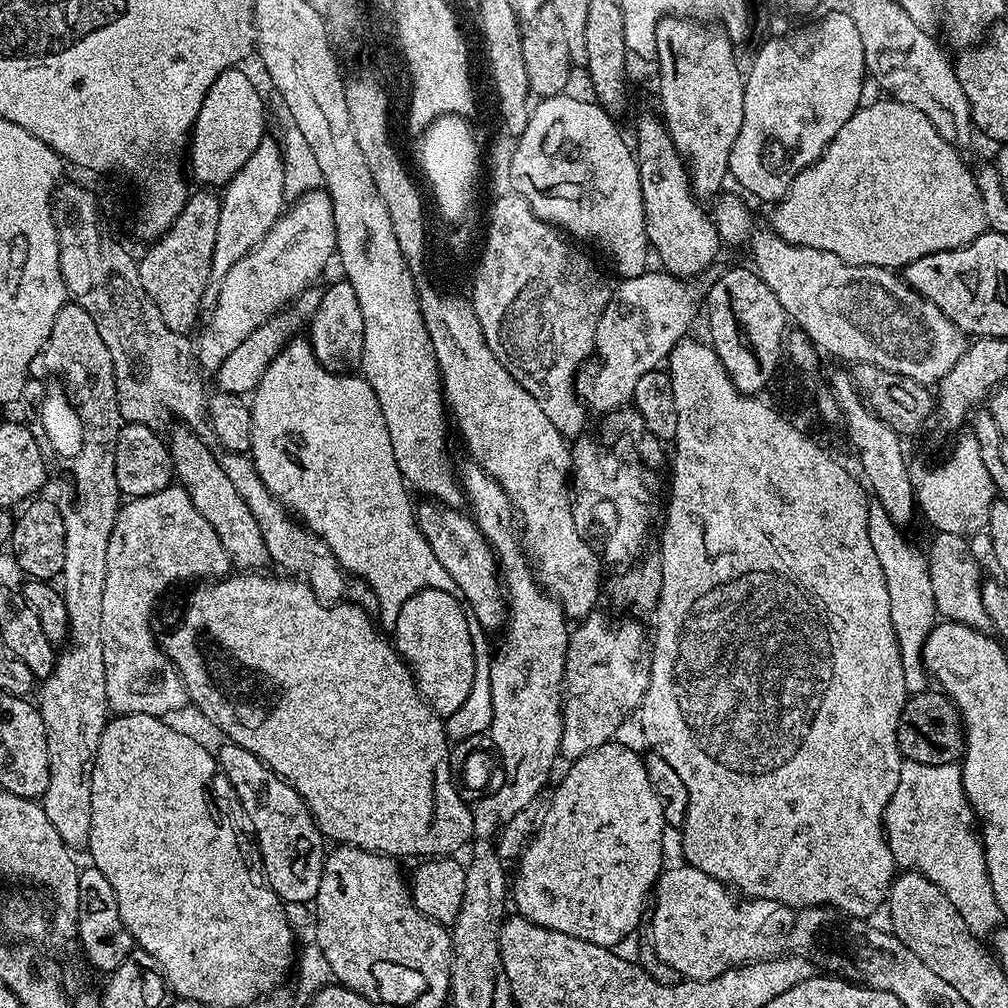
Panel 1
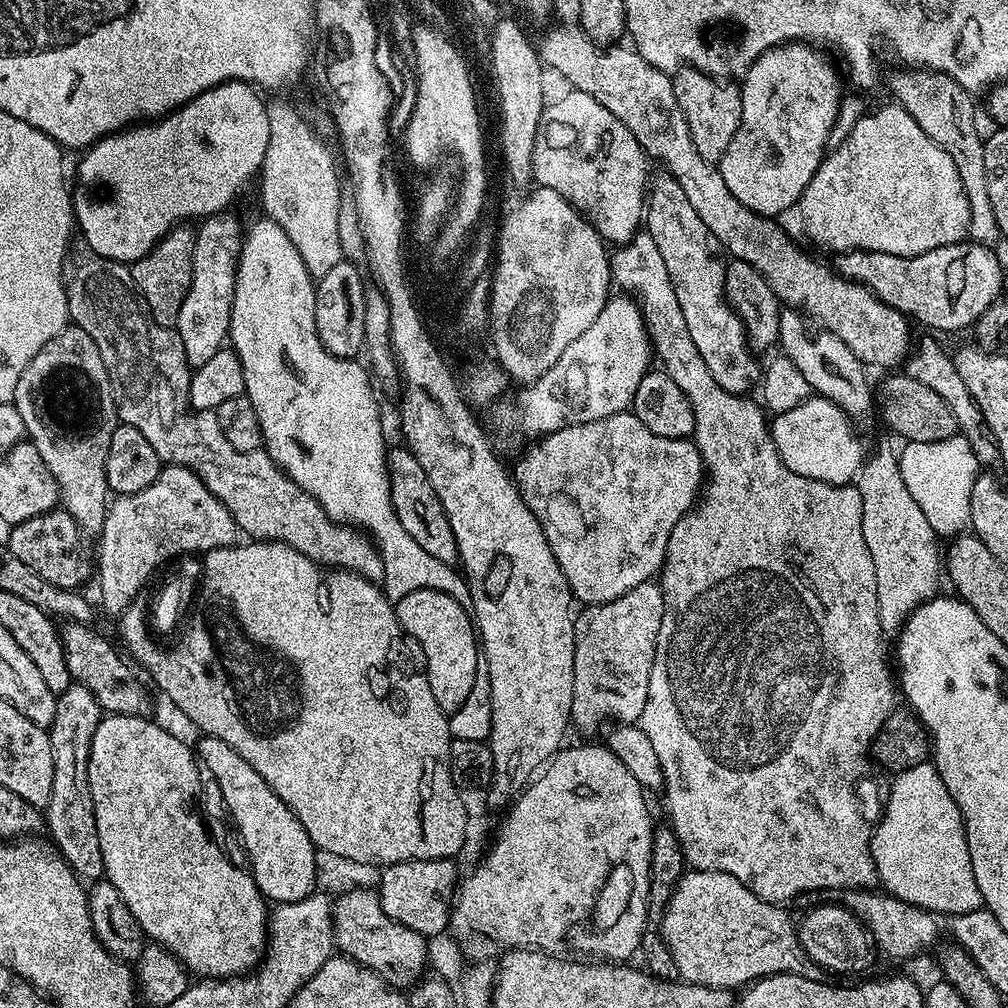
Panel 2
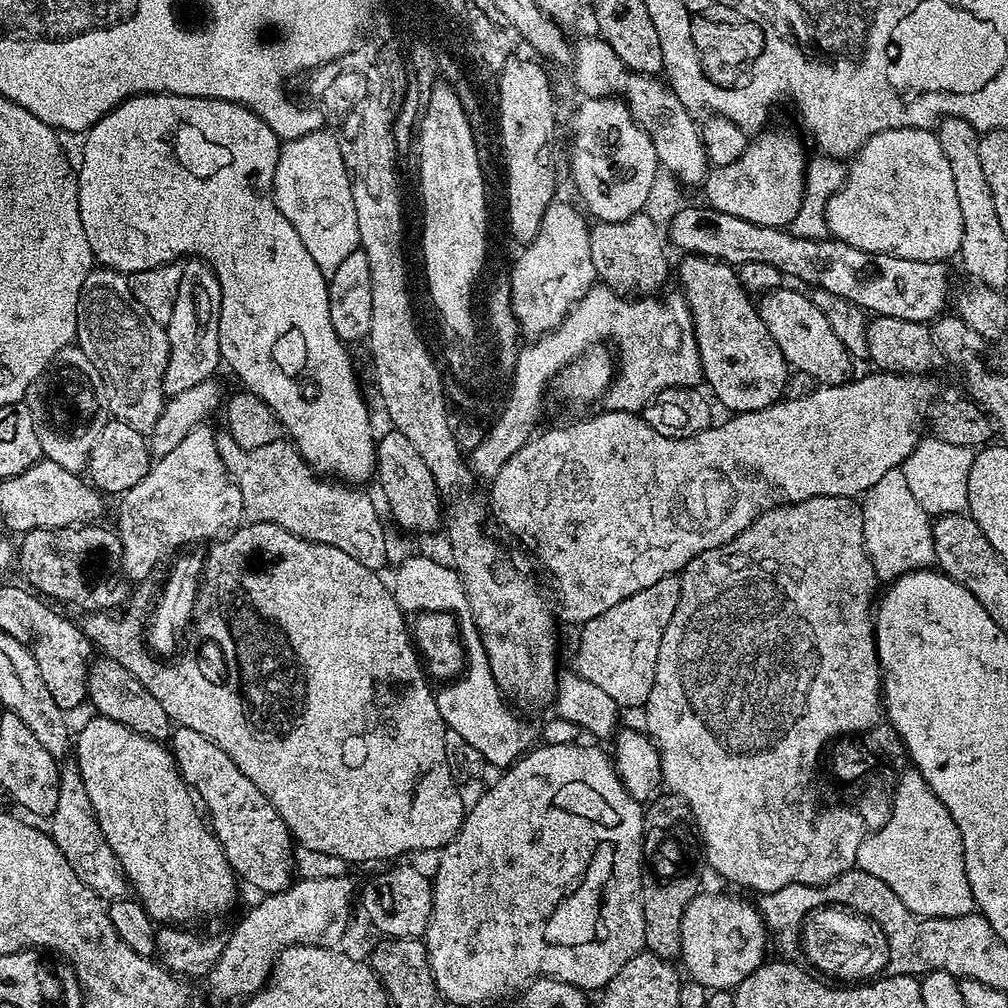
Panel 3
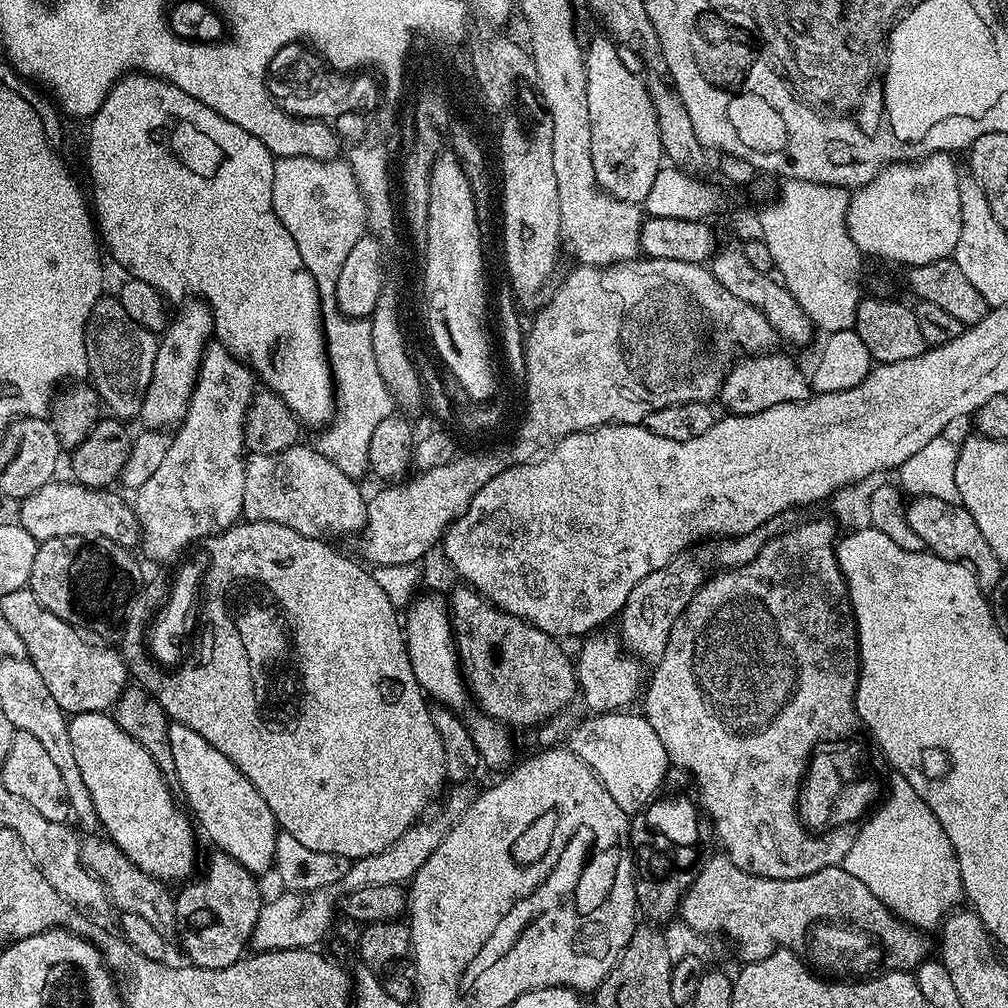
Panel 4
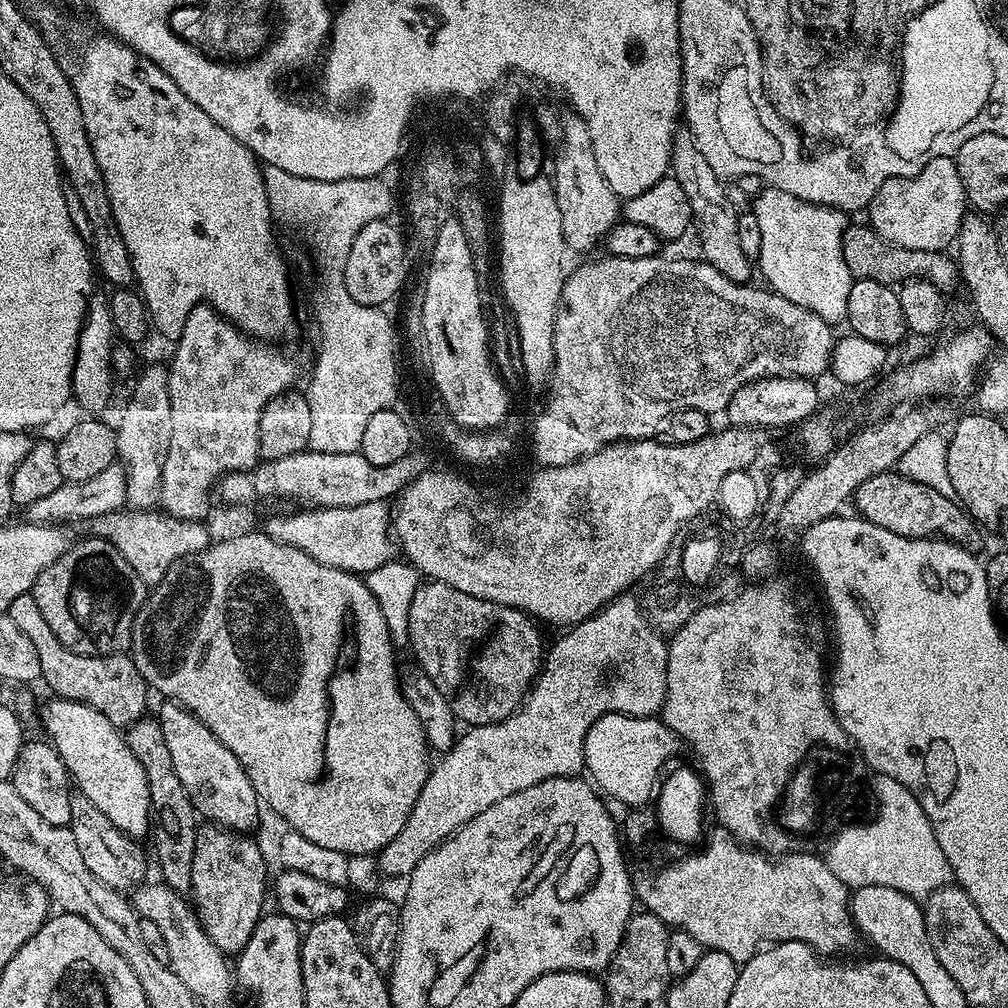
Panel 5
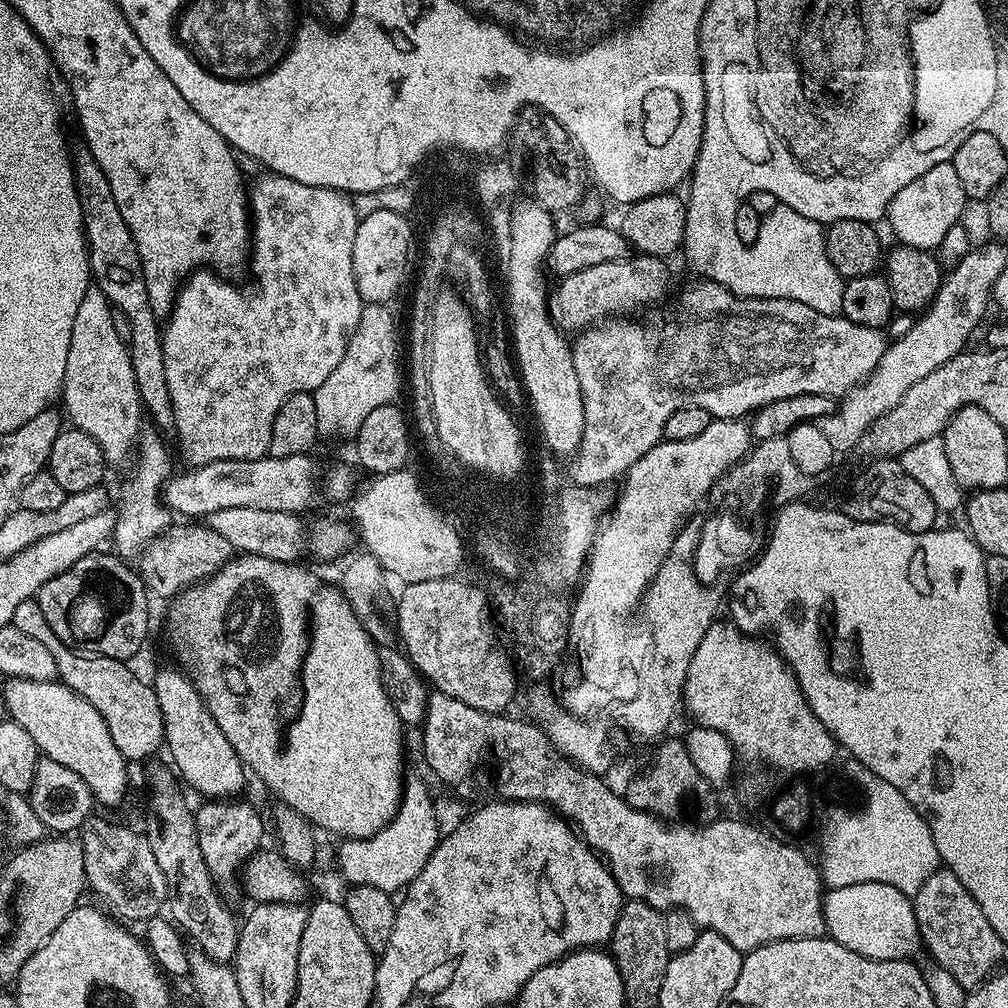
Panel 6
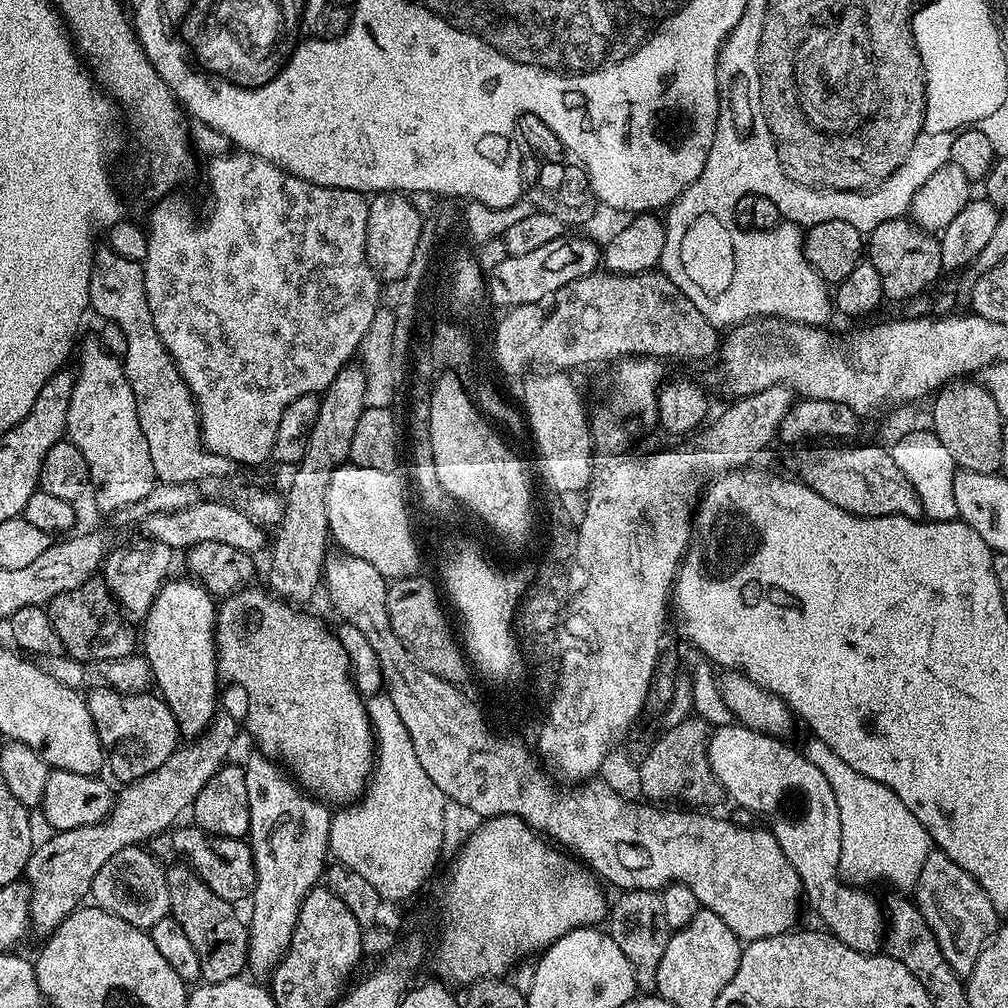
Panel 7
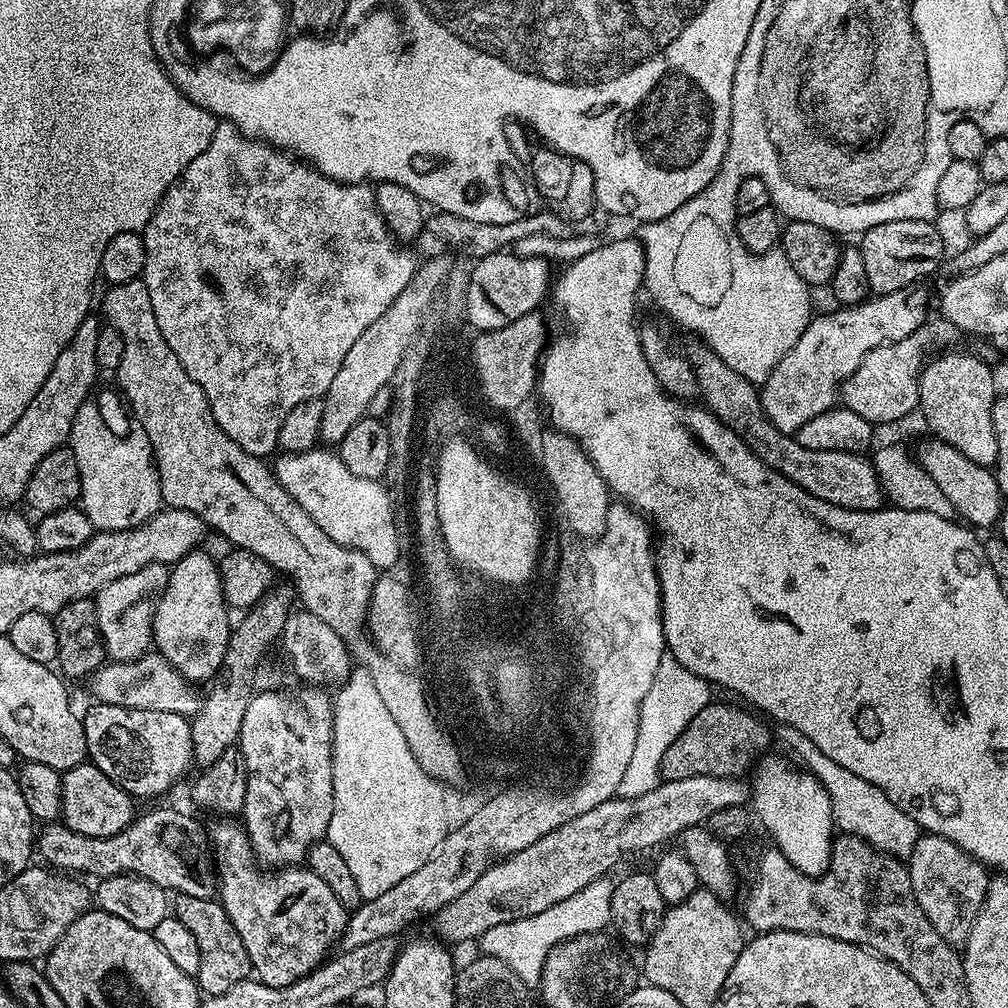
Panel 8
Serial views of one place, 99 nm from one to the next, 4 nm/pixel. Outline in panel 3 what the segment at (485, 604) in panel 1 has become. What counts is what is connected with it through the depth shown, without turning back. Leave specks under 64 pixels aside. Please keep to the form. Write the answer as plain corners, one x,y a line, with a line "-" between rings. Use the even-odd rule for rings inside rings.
388,430
376,441
375,479
380,480
383,492
387,495
392,511
392,520
400,523
410,532
432,532
442,524
442,497
436,489
434,474
430,474
426,462
418,454
418,449
411,444
406,434

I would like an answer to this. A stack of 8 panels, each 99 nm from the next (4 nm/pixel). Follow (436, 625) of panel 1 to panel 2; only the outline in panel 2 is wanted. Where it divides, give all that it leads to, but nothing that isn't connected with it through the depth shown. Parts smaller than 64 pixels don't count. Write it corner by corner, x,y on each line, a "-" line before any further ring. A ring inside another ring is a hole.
419,587
418,590
410,590
406,598
395,601
394,607
405,637
412,639
413,636
424,655
423,667
434,702
438,702
446,714
456,712
466,698
470,698
470,690
474,682
478,682
478,674
485,672
484,647
480,631
476,629
472,597
460,597
455,588

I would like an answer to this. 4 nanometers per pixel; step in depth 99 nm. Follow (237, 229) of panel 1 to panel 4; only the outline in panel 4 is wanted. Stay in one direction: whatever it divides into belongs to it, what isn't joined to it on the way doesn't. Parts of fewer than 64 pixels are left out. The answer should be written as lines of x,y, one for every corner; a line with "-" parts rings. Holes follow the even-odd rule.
189,298
177,308
180,309
176,316
174,312
159,337
158,354
154,358
154,374
142,398
138,420
139,423
144,423
141,425
148,430
164,430
167,429
167,424
175,425
184,419
184,410
188,407
188,399
196,385
200,359
214,332
212,311
203,300

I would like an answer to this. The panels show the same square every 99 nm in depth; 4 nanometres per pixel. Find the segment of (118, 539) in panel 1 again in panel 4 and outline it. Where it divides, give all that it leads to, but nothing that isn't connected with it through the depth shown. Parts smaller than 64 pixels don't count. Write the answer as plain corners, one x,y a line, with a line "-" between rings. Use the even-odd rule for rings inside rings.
219,342
209,343
205,347
196,385
184,410
184,419
179,421
175,429
177,432
172,436
170,450
166,450
166,458
162,458
158,470
154,470
154,474
150,474
150,478
146,478
146,482
142,482
142,486
134,492
134,509
140,523
142,549
150,559
155,562
171,561
168,560
171,556
179,557
189,546
205,537
228,531
241,519
246,486
244,418
256,391
258,380
247,364
242,363
237,356
231,356

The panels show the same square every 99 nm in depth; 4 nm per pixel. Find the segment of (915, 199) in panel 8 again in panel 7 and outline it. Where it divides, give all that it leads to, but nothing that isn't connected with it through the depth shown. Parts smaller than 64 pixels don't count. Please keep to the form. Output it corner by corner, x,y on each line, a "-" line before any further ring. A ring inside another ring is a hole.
916,142
914,144
914,152
908,156
906,164
898,170
898,174
884,188
880,188
872,196
818,194
818,192
814,192
812,210
816,210
818,222
830,222
831,220
850,222
850,226
854,226
862,234
867,234
878,226
882,226
882,222
901,219
911,209
914,202
914,194
918,194
918,190
924,185
926,178
930,178
930,174
934,174
934,170
938,170
943,164
949,163
952,148
946,148
946,154
942,154
942,158
938,158
938,154
934,156
930,150
922,150
922,154
920,154
922,158
920,158
918,152
920,152
920,144

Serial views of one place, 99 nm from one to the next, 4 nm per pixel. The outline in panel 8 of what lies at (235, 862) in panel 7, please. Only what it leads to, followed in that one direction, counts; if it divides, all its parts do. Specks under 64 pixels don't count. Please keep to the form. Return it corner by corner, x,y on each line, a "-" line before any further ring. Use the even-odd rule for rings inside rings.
156,808
145,816
137,815
126,830
106,838
94,838
86,834
78,834
70,830
63,822
48,822
38,832
38,856
49,869
59,870
64,874
80,874
89,872
95,878
106,876
122,876
131,874
141,876
154,882
160,888
171,890
182,896
193,896
203,900
213,899
218,892
218,877
214,867
213,857
210,855
210,840
200,829
200,824
192,816
179,812
176,808

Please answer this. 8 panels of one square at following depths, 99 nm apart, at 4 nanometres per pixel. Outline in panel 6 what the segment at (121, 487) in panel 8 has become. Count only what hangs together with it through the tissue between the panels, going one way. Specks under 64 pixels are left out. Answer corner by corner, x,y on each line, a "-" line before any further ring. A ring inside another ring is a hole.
90,286
86,290
74,316
62,393
62,405
64,404
63,411
66,413
67,423
71,427
82,430
82,434
90,434
90,438
98,442
105,461
109,465
120,464
127,456
129,459
142,435
142,427
140,428
142,405
138,386
134,382
134,366
128,354
127,343
115,333
113,311
100,288

